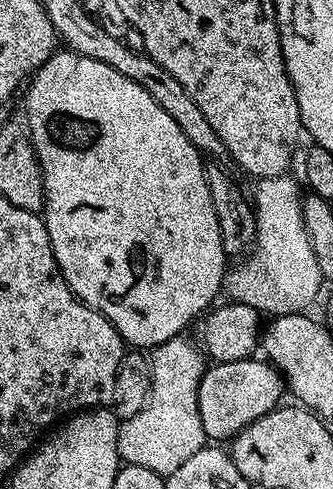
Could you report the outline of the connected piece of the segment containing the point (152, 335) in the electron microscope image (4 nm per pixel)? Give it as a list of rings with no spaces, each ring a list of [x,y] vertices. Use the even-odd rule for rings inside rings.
[[[58,50],[43,62],[29,84],[25,89],[25,119],[28,121],[30,138],[34,141],[34,153],[42,167],[46,208],[48,213],[50,212],[48,227],[52,250],[67,286],[83,304],[105,316],[129,347],[131,344],[134,348],[153,350],[173,336],[183,335],[187,331],[185,328],[193,322],[194,316],[201,317],[215,303],[213,300],[217,298],[218,291],[223,291],[228,275],[228,257],[222,245],[220,222],[216,222],[216,206],[212,206],[212,194],[208,194],[208,168],[207,165],[202,165],[203,153],[199,152],[196,146],[192,146],[192,142],[188,142],[184,130],[176,126],[172,114],[165,112],[156,102],[156,98],[152,98],[152,94],[144,90],[144,86],[136,86],[132,78],[124,78],[124,74],[112,70],[112,66],[104,66],[104,62],[77,56],[69,50]]]

